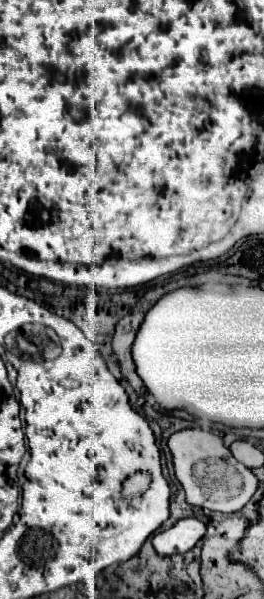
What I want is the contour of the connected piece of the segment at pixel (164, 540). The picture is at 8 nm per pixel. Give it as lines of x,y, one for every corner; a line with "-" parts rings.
194,516
180,518
174,526
168,530
162,530
154,536
152,544
158,554
170,556
170,554
184,554
190,548
194,548
206,534
206,524

